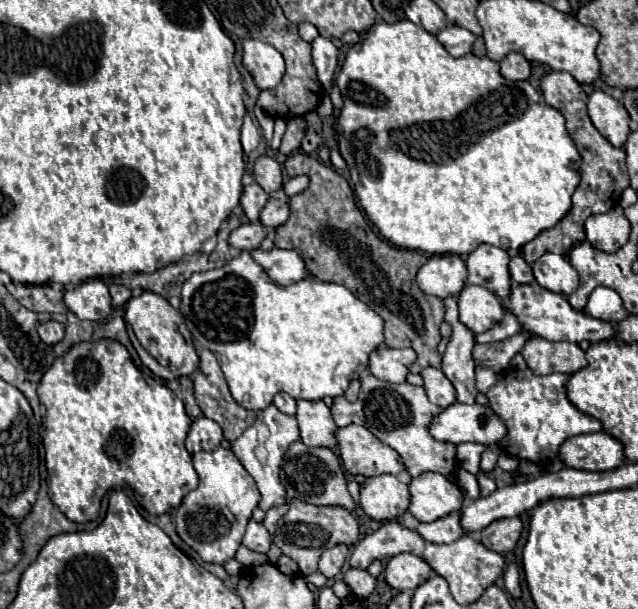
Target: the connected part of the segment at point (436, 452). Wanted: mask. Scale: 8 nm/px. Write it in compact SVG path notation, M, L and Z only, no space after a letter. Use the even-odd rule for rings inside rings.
M368 370L360 376L362 388L356 402L348 402L344 396L334 398L332 406L332 418L336 426L348 426L348 424L362 424L366 426L380 442L396 450L406 466L406 472L416 478L422 472L438 472L446 476L448 480L454 478L458 460L456 460L456 446L448 442L438 442L430 436L428 426L430 422L442 412L440 406L432 404L424 392L422 386L412 386L408 382L402 384L390 384L384 380L378 380Z

